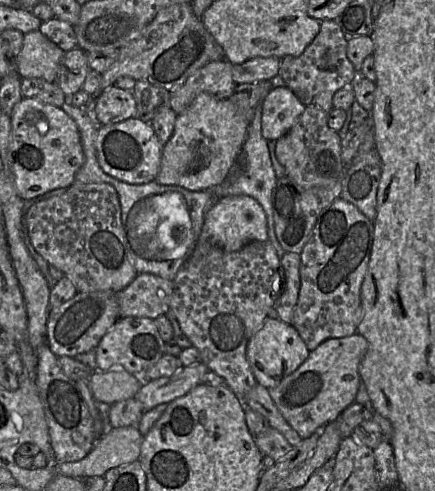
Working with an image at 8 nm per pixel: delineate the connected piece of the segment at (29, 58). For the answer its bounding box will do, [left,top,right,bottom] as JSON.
[18,30,65,83]

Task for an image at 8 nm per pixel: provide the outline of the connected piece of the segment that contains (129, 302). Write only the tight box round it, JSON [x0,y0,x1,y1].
[117,273,173,319]

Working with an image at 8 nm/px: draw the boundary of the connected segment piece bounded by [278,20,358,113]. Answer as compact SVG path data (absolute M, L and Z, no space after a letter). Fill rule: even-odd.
M323 20L319 33L300 56L281 59L278 75L305 106L315 106L329 113L334 108L334 94L358 77L347 56L347 44L348 39L336 21Z

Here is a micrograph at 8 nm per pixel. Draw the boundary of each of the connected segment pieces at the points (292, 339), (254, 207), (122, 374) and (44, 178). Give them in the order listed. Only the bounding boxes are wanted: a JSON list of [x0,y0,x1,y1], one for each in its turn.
[[247,317,310,389],[197,195,268,252],[88,369,143,405],[8,98,84,200]]

